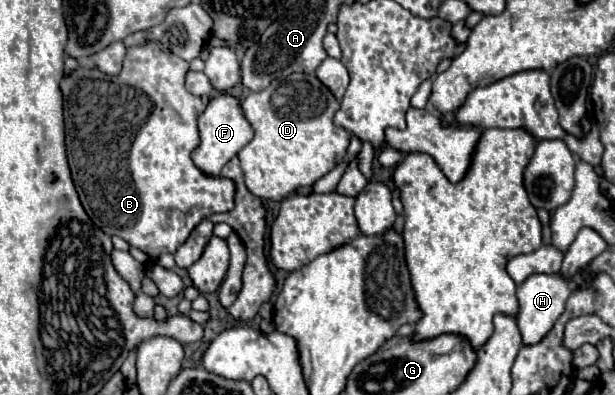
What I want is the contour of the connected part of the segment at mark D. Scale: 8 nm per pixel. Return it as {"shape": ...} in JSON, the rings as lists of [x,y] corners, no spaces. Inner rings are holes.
{"shape":[[[290,74],[284,80],[274,80],[262,92],[248,94],[242,102],[242,110],[256,134],[238,152],[248,190],[262,200],[284,200],[298,188],[312,186],[318,178],[338,166],[344,160],[350,142],[350,134],[334,124],[334,114],[338,112],[338,108],[340,104],[334,94],[314,74]]]}

